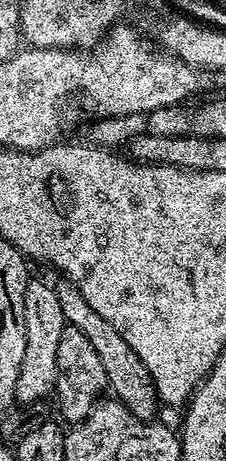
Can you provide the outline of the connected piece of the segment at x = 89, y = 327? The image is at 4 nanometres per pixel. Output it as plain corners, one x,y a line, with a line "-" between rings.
65,277
58,279
54,283
54,288
60,300
60,309
64,312
67,324
80,329
84,333
84,337
91,341
96,353
99,354
100,361
103,362
109,390
133,416
140,417
141,420
152,421
157,416
155,413
159,398
147,366
137,356
136,351
128,345
128,341
121,337
119,330
114,325
109,324
107,318
100,316
100,313
88,305
78,286

